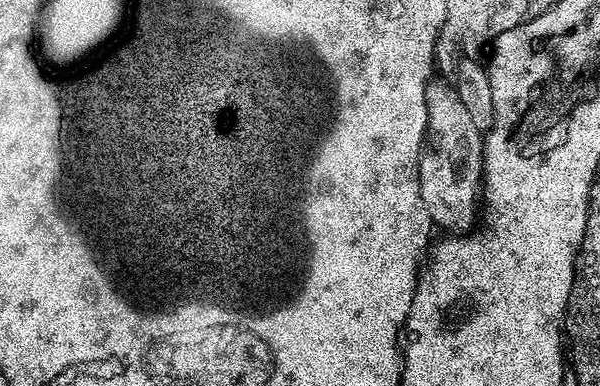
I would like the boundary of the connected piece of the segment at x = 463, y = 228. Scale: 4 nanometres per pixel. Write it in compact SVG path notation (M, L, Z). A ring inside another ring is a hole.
M431 82L426 89L428 132L422 158L418 161L420 193L430 214L431 224L443 227L446 233L466 233L474 218L480 215L482 185L482 144L484 133L468 114L468 105L460 101L449 82Z

